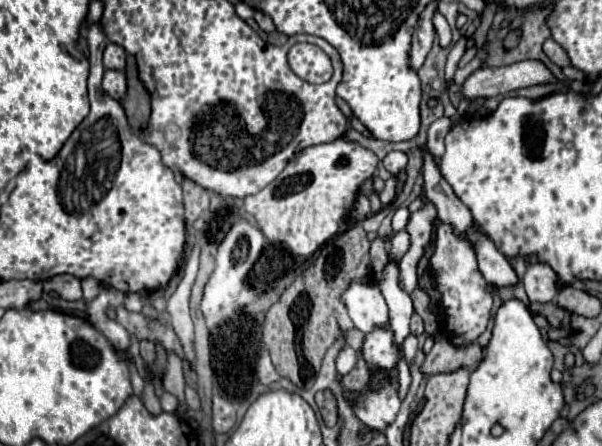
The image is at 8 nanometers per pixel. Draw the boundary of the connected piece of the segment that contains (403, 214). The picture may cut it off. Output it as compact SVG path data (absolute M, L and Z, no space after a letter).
M401 207L401 209L395 211L395 215L393 215L393 231L395 231L395 233L407 227L407 223L409 223L409 215L411 215L411 213L409 213L407 207Z

